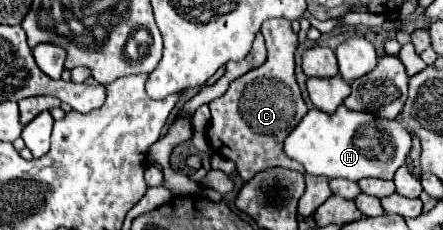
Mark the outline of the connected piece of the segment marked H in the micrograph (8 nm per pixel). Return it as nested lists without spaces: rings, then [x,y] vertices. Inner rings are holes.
[[[340,106],[334,114],[310,108],[284,140],[284,154],[300,162],[308,174],[352,182],[366,176],[392,180],[394,172],[404,166],[408,150],[410,134],[406,134],[394,120],[380,120],[372,114],[346,110],[346,106]]]

